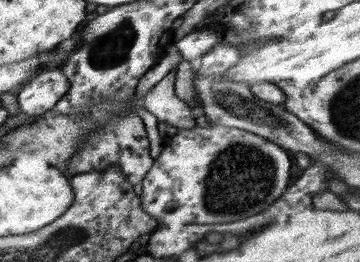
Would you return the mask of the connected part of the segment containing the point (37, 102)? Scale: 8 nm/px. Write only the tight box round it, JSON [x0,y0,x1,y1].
[16,68,70,115]

